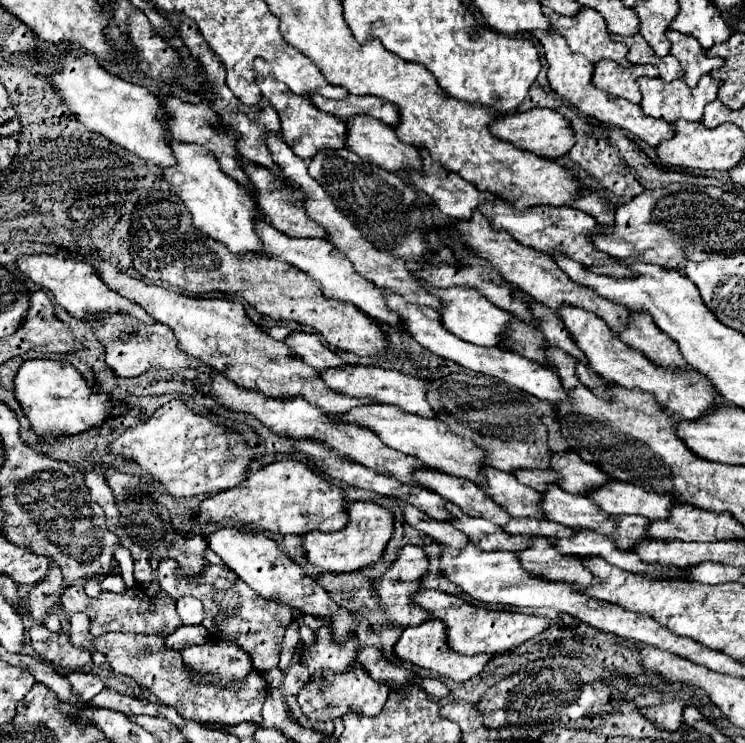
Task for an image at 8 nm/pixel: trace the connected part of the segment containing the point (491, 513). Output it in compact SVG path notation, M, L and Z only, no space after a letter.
M419 468L413 472L413 478L417 480L419 486L437 492L445 500L451 500L457 504L467 516L479 516L487 518L495 524L505 524L507 522L507 512L499 508L475 482L467 478L457 478L451 474L435 472L435 470L425 470Z

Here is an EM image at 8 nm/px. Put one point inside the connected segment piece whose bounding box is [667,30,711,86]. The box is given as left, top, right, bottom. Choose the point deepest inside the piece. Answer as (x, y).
(685, 48)

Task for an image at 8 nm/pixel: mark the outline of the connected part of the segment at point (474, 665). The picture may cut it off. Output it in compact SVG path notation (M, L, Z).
M425 620L423 624L415 626L415 628L405 628L401 638L397 640L395 648L393 648L395 656L401 660L401 662L409 662L409 664L415 664L419 668L427 668L427 670L435 670L439 672L441 676L447 676L455 682L465 682L473 676L477 676L483 666L489 662L491 656L487 654L477 654L477 656L463 656L463 654L457 654L457 652L451 652L447 648L447 640L445 640L445 628L443 628L443 622L441 620Z

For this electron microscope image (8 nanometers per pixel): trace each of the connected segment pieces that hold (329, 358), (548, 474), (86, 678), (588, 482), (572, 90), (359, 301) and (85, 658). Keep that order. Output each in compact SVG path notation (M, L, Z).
M291 332L285 340L285 346L289 346L297 358L301 358L305 364L317 368L317 370L325 370L325 368L337 368L343 366L345 362L333 352L329 350L321 338L317 334L307 334L307 332Z
M519 468L519 470L513 470L513 476L525 484L525 486L531 486L535 488L537 492L543 492L543 488L547 488L547 484L555 482L555 472L549 470L539 470L539 468Z
M69 672L65 678L69 680L71 690L73 690L83 702L89 702L95 694L99 694L99 692L105 688L105 684L103 684L101 678L97 678L97 676L93 676L93 674L85 674L85 672Z
M557 452L551 458L551 468L561 476L557 486L571 494L585 494L589 488L605 484L609 478L593 464L587 464L577 452Z
M533 30L533 38L537 38L541 42L543 52L547 54L549 86L553 88L555 94L559 94L561 98L567 98L575 108L579 108L579 112L583 112L587 116L593 116L599 122L613 124L613 126L619 126L627 132L633 132L635 136L645 140L649 146L657 146L661 140L667 140L667 138L673 136L673 126L671 124L667 124L665 120L655 120L651 116L645 116L643 110L639 108L639 104L627 102L623 98L613 98L607 92L597 90L591 84L593 62L589 62L585 56L579 56L579 54L571 52L561 34L557 34L555 30Z
M255 220L255 232L261 238L265 256L279 258L279 260L295 266L297 270L305 272L307 276L311 276L317 284L321 284L321 290L327 298L353 304L361 312L371 316L373 320L399 328L399 318L395 318L393 312L383 304L383 290L377 288L373 282L365 280L363 276L359 276L353 270L353 264L341 252L335 252L335 248L331 248L331 244L327 244L327 240L321 240L321 238L291 238L291 236L285 236L283 232L275 230L271 224L267 224L263 220Z
M33 624L29 628L29 640L35 656L51 662L55 668L79 670L81 666L91 664L91 652L73 648L69 636L63 632L49 632L45 626Z

